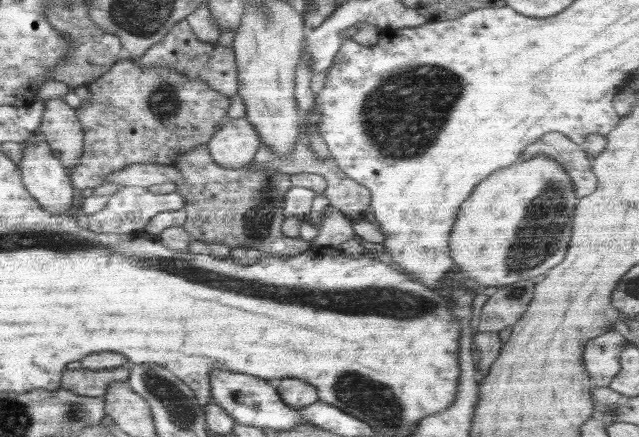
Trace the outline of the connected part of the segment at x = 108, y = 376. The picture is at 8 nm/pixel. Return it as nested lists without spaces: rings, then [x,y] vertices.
[[[131,363],[117,366],[115,369],[104,370],[65,370],[61,378],[61,388],[77,395],[101,397],[107,392],[109,384],[126,382],[133,370]]]

